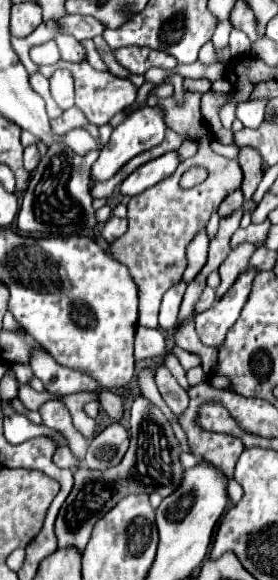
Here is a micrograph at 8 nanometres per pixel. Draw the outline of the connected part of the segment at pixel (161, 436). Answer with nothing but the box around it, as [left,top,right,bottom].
[55,395,183,551]

